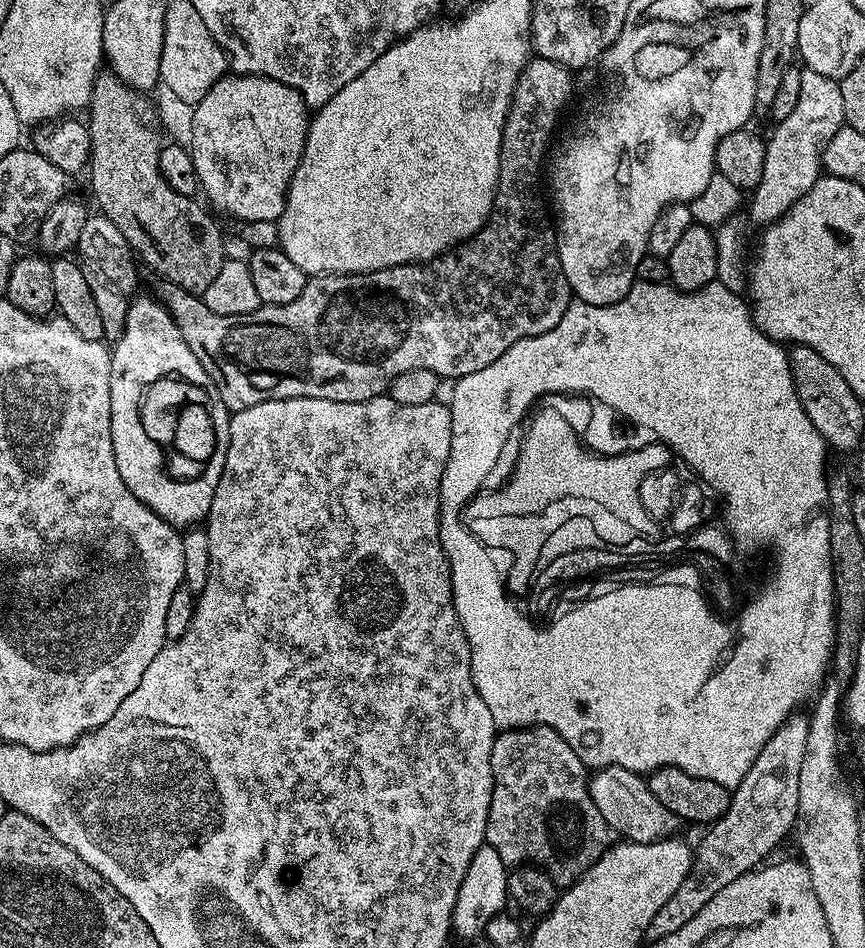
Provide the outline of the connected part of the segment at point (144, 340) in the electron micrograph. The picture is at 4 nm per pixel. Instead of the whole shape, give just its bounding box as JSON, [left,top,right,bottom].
[110,295,230,530]

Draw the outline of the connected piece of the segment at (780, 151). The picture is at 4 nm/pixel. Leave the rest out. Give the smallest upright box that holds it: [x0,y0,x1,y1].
[761,69,846,211]

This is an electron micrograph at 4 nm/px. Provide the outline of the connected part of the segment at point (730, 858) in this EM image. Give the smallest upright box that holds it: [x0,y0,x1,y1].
[688,711,810,894]

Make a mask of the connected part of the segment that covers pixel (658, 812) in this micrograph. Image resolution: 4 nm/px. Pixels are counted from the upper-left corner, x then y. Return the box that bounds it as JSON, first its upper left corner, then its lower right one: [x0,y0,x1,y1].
[588,764,678,844]

